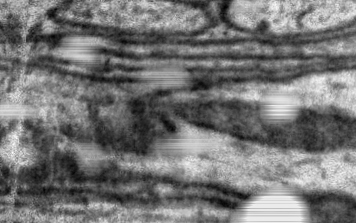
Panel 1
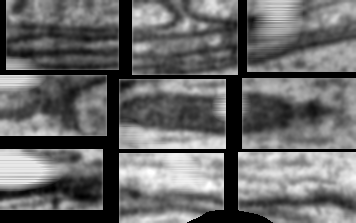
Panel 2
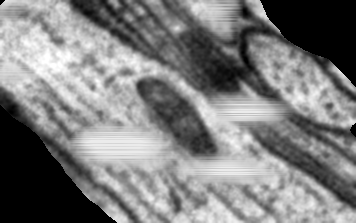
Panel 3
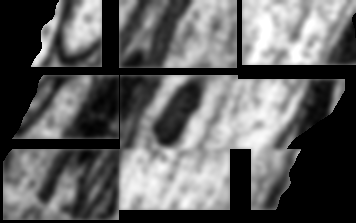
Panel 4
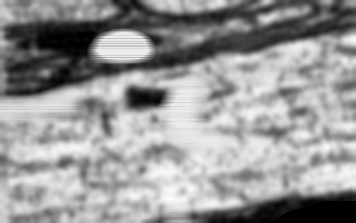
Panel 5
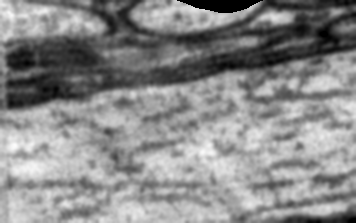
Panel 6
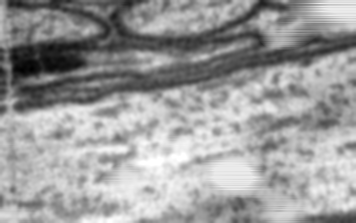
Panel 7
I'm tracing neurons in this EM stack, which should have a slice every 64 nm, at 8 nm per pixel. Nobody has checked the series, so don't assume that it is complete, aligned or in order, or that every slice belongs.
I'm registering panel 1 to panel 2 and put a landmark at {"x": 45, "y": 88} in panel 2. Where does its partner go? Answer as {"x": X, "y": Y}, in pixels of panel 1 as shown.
{"x": 84, "y": 95}

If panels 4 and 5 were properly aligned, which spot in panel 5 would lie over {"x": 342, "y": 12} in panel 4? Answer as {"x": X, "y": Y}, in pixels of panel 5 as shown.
{"x": 318, "y": 184}

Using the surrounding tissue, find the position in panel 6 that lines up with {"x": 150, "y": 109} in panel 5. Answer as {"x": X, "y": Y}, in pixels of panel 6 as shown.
{"x": 152, "y": 126}

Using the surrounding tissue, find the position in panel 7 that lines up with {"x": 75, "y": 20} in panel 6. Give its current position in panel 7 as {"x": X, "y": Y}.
{"x": 80, "y": 24}

